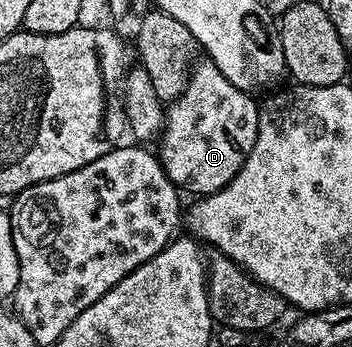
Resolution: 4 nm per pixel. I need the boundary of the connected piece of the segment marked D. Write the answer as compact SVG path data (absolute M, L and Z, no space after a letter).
M209 59L201 60L193 64L188 74L188 86L184 88L182 95L167 106L164 128L158 138L160 166L176 185L177 190L185 194L196 193L192 195L216 193L222 186L228 185L230 179L234 179L234 175L238 175L242 163L248 158L250 147L254 147L260 118L258 101L253 94L244 93L238 87L234 87Z

